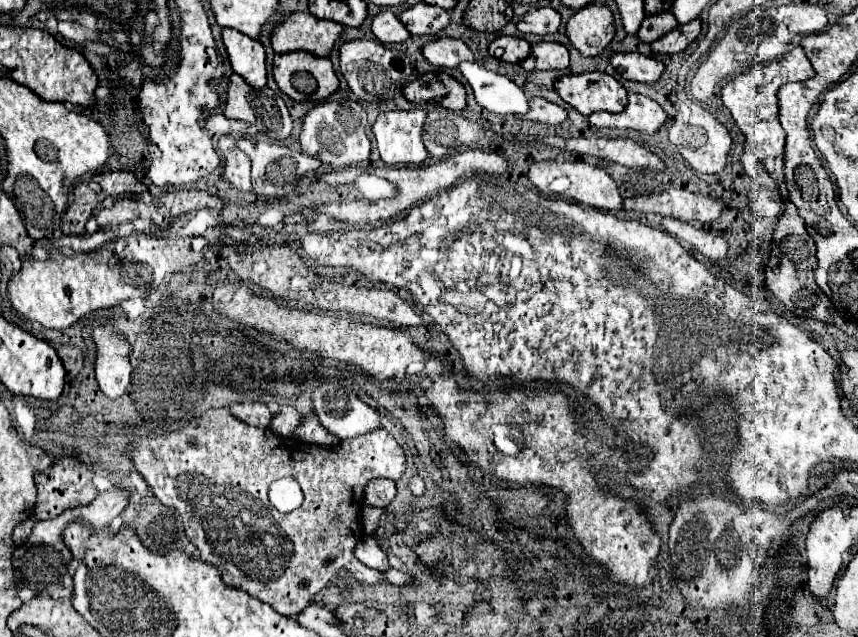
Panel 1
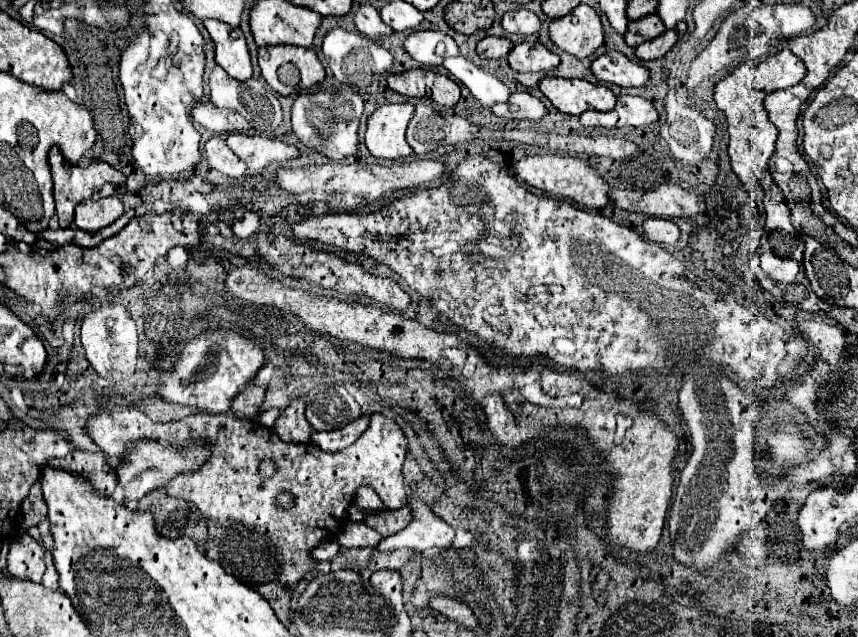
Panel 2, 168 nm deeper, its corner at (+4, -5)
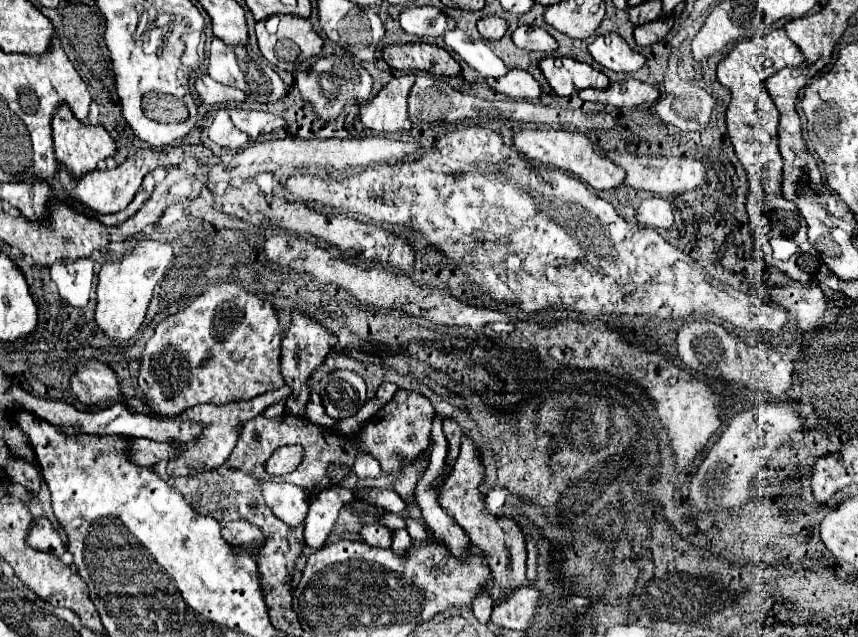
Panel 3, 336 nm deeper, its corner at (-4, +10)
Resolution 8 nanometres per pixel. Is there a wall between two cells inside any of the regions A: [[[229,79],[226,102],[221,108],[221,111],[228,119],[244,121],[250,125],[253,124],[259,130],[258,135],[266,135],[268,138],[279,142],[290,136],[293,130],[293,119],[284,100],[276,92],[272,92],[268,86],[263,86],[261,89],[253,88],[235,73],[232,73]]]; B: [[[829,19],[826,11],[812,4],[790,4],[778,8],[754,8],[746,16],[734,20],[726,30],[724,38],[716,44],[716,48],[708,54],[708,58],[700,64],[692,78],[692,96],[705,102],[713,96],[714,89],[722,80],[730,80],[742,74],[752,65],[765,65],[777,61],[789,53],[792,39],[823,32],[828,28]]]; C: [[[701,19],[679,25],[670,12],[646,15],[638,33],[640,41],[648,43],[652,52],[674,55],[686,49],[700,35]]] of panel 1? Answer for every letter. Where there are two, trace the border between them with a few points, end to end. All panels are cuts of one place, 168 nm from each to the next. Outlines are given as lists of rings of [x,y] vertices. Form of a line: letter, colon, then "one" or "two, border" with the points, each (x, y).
A: one
B: one
C: two, border (678, 24), (664, 35), (656, 38), (649, 45)

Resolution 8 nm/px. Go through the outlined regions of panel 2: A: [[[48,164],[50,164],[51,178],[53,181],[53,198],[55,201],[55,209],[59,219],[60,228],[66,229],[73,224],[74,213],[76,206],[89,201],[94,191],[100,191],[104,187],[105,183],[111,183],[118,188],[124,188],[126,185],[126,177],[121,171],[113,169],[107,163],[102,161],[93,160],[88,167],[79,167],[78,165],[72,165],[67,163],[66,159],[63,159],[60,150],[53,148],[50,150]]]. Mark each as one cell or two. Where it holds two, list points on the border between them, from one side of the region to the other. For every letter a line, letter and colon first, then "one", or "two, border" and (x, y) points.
A: one

